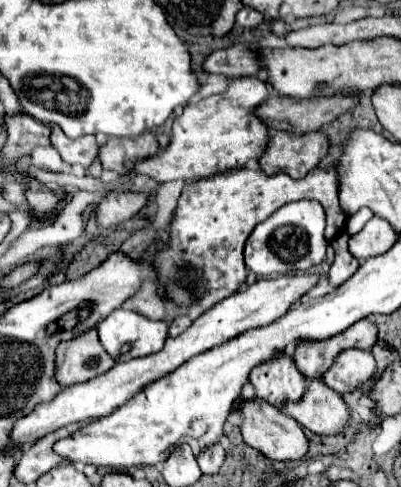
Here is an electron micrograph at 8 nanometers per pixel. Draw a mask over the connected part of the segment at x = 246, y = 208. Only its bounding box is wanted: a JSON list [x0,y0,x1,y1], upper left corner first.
[153,166,347,306]

